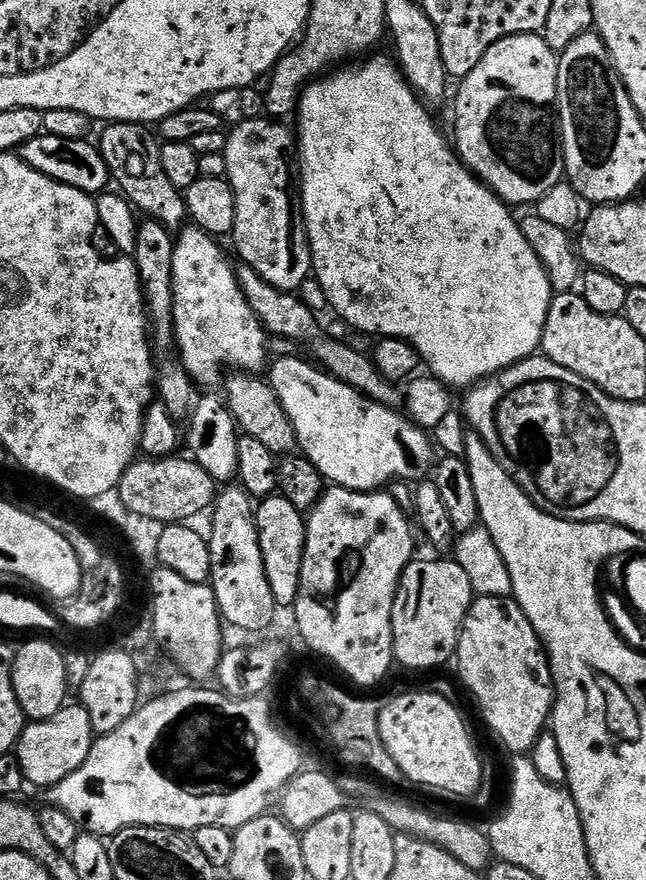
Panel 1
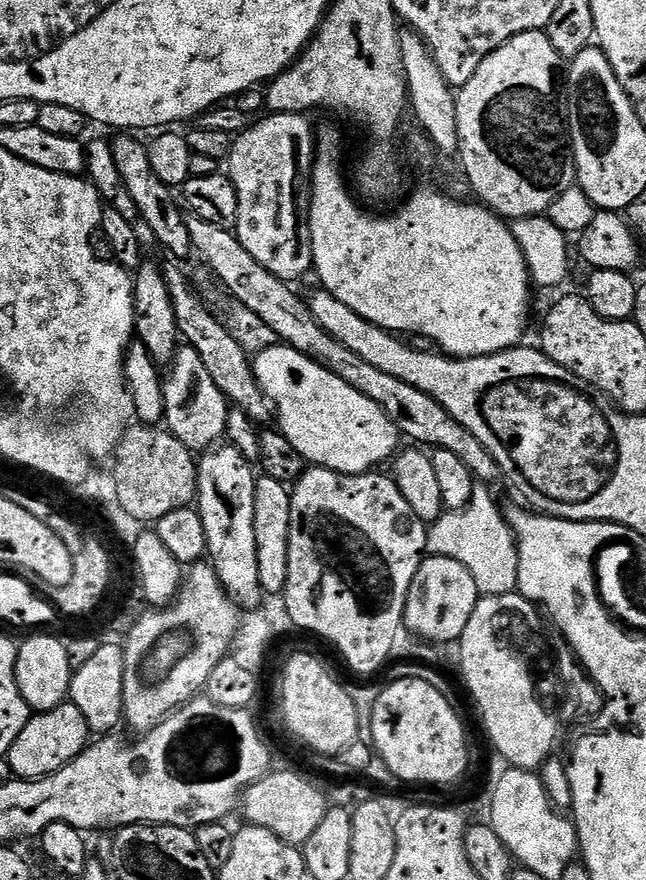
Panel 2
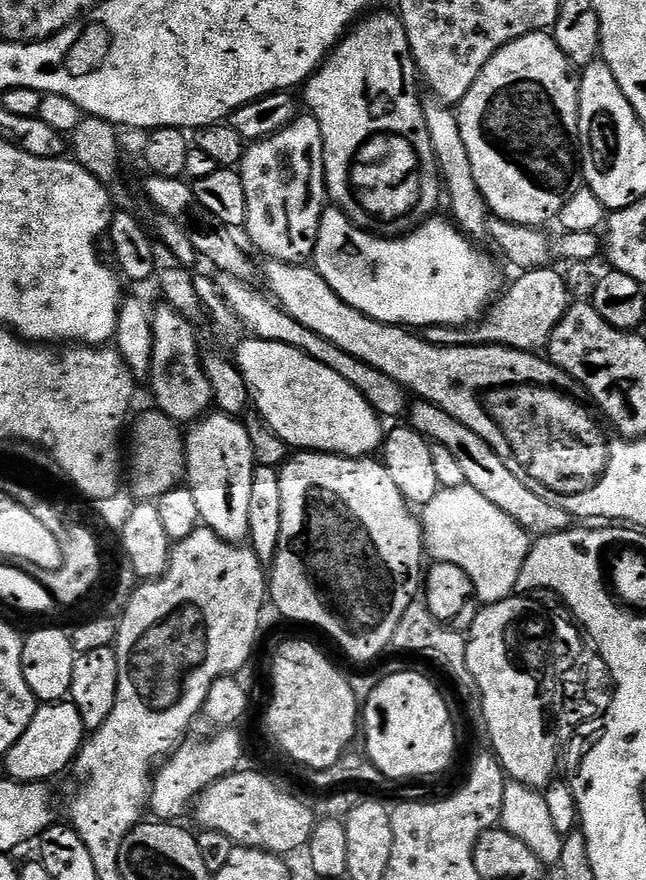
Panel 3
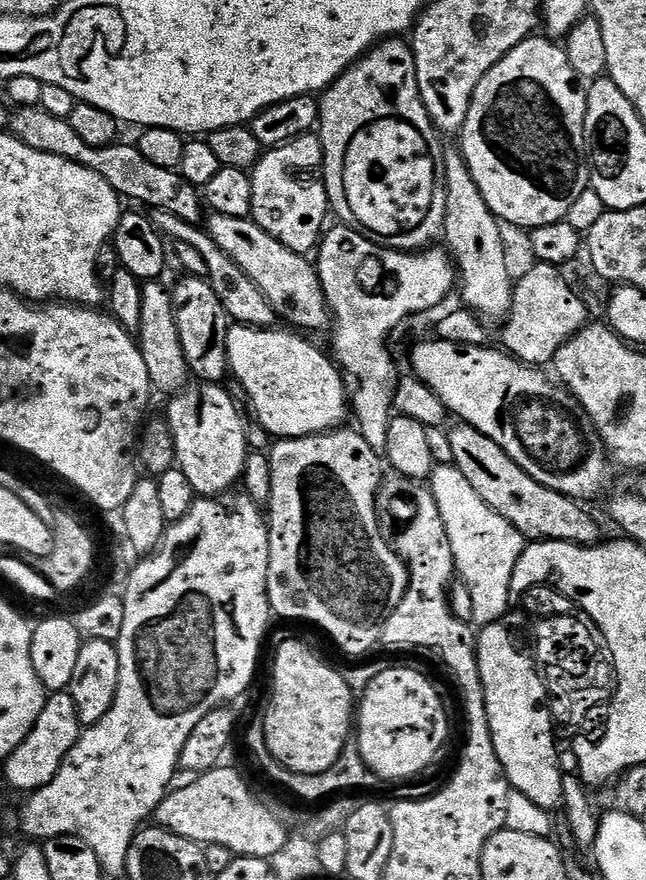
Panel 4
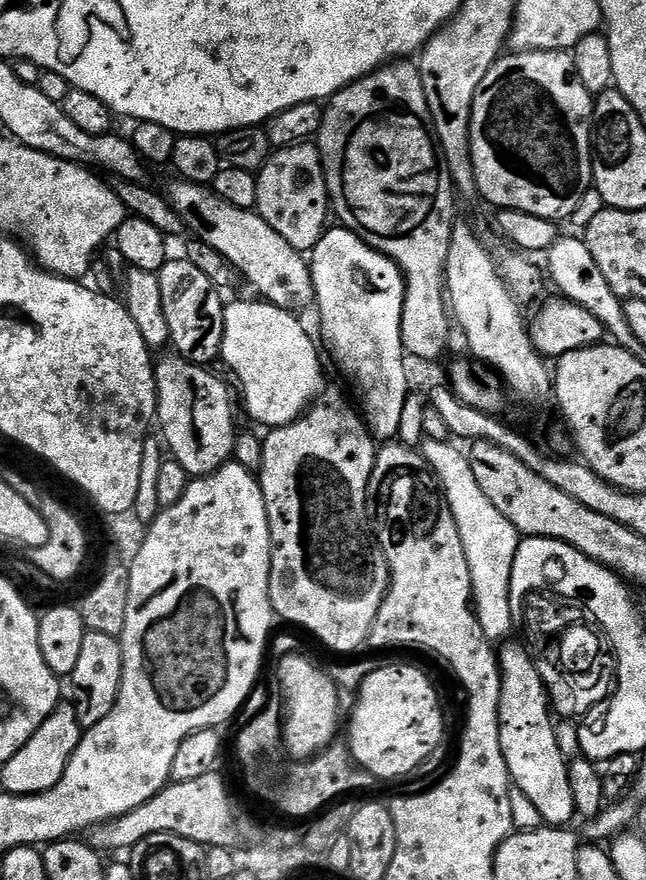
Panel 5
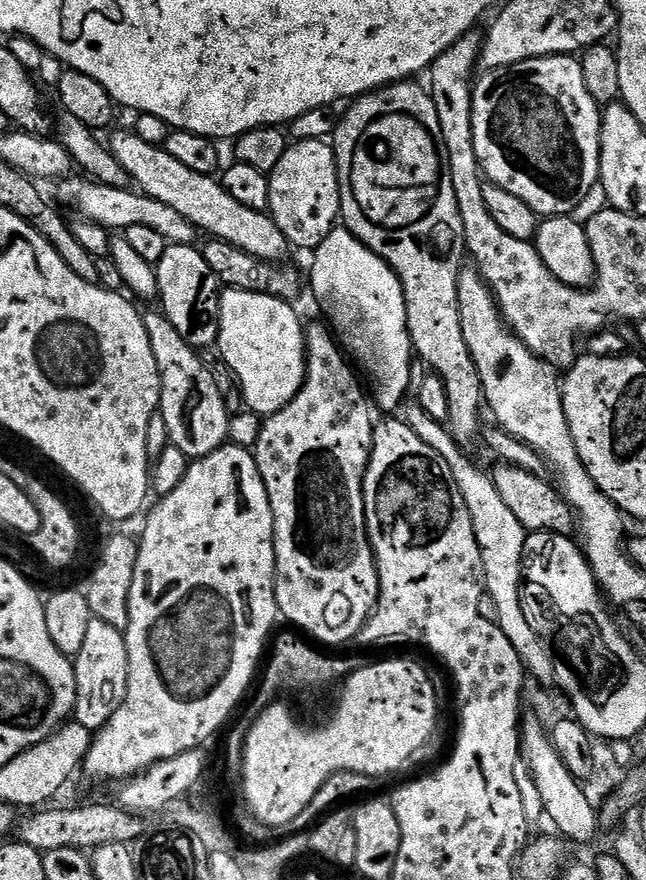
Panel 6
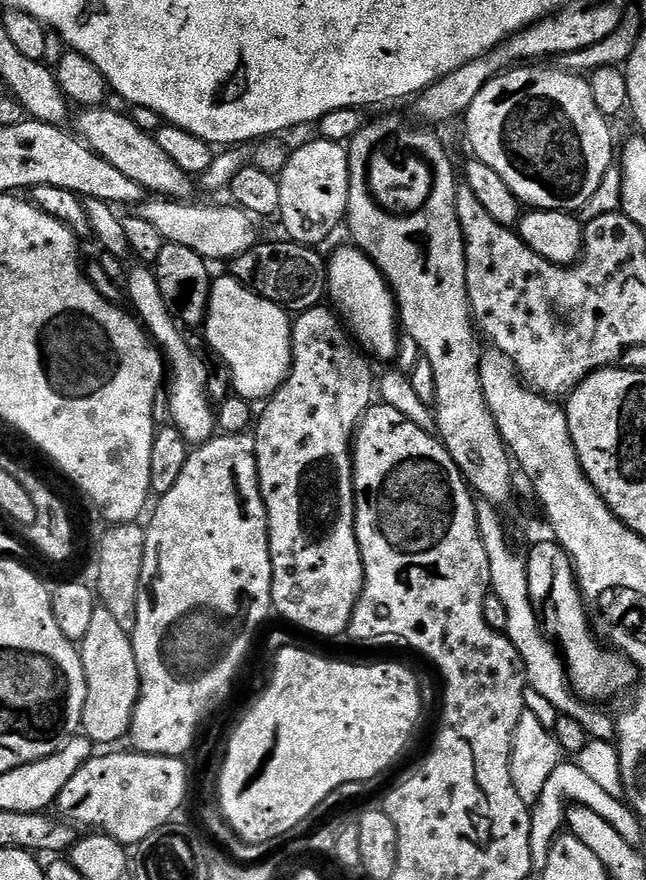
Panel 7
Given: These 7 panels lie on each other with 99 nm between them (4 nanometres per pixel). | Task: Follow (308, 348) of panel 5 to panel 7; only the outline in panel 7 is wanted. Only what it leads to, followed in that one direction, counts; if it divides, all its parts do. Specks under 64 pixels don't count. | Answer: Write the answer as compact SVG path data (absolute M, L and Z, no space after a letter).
M230 274L217 275L208 296L208 315L202 332L208 335L209 346L228 363L226 372L235 395L264 402L283 386L292 368L292 320L285 309L263 300L249 285L241 284Z

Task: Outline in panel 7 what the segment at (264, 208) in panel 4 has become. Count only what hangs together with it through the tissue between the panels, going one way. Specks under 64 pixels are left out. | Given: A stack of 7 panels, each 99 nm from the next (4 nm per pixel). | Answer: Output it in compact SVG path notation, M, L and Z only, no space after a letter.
M313 138L309 144L293 151L286 162L286 170L279 174L278 221L289 241L294 244L320 246L320 243L345 223L350 194L350 166L348 149L344 144Z

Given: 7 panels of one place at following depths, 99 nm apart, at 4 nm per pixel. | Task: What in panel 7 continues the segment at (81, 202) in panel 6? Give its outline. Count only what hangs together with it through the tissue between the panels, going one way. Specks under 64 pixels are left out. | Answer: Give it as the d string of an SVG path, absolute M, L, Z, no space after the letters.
M148 198L143 203L135 205L134 214L138 218L145 219L152 223L158 229L158 234L162 234L165 242L186 246L186 250L194 250L194 254L204 257L209 262L215 260L231 261L233 256L250 250L258 242L256 228L253 217L249 216L243 208L227 206L223 208L220 204L196 204L197 202L181 202L179 200L170 200L167 198Z

